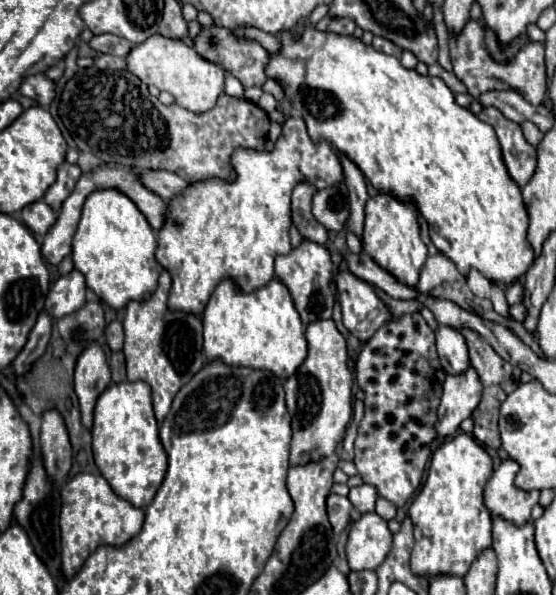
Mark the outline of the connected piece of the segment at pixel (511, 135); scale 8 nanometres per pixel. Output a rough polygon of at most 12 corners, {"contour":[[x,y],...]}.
{"contour":[[493,106],[477,118],[495,128],[507,172],[523,188],[535,172],[535,148],[521,126]]}

